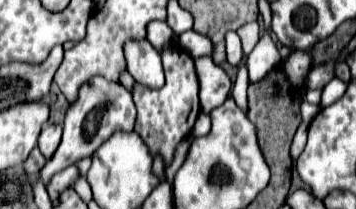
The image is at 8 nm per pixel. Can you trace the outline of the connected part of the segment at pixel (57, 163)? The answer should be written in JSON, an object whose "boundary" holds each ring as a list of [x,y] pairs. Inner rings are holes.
{"boundary":[[[91,77],[81,85],[79,97],[69,105],[63,121],[63,139],[55,155],[45,163],[41,171],[41,181],[49,183],[49,177],[69,165],[75,165],[83,157],[91,157],[93,151],[107,141],[115,131],[133,131],[135,125],[135,105],[129,89],[125,89],[119,81],[109,81],[105,77]]]}

